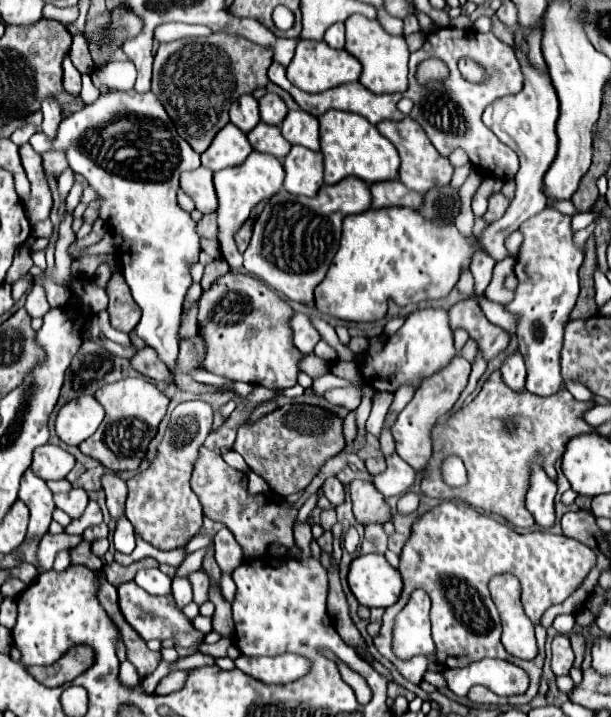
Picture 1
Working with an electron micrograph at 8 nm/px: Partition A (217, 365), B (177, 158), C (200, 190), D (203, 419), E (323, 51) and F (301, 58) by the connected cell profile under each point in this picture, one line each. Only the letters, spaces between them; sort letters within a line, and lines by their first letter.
A
B
C
D
E F

